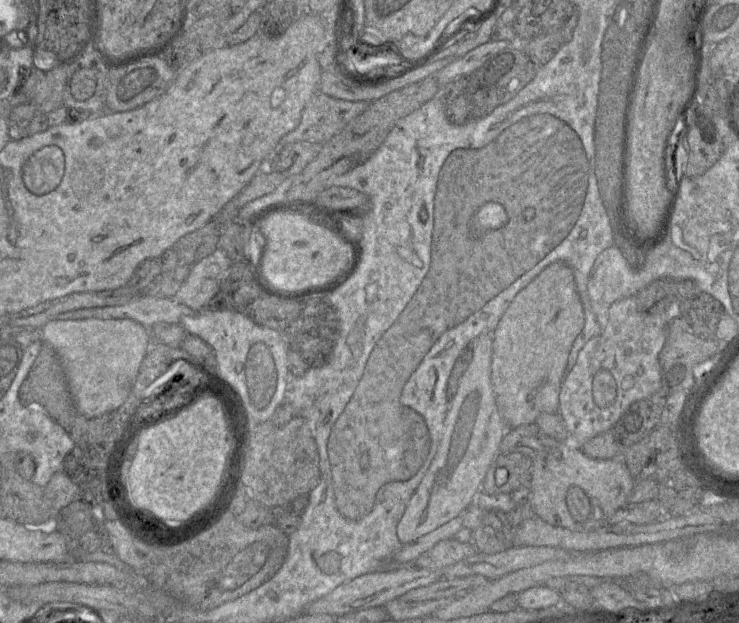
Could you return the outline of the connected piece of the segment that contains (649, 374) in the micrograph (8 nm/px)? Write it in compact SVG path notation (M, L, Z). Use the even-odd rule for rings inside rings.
M635 297L623 298L611 306L606 327L599 336L585 344L561 385L558 413L574 445L581 449L589 439L611 430L633 403L650 397L661 388L659 354L665 345L668 324L675 317L682 316L677 313L645 313L639 309Z

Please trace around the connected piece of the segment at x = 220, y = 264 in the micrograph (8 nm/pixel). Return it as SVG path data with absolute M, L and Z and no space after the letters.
M217 248L209 256L190 267L188 277L173 298L193 311L204 309L218 292L231 264L227 255Z

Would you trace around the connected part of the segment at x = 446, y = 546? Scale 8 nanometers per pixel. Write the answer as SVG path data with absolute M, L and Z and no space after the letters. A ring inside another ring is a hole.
M455 538L438 542L431 549L420 554L413 564L420 568L442 570L477 552L472 543L460 542Z

